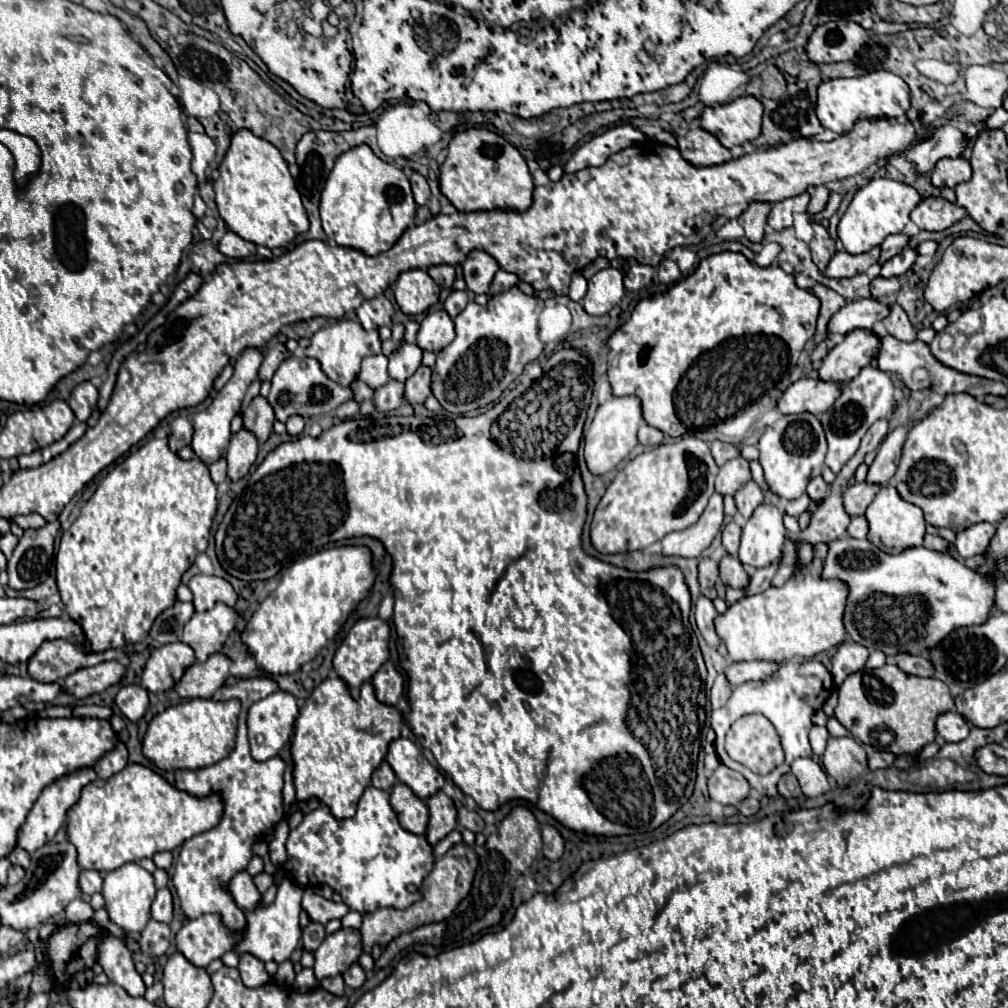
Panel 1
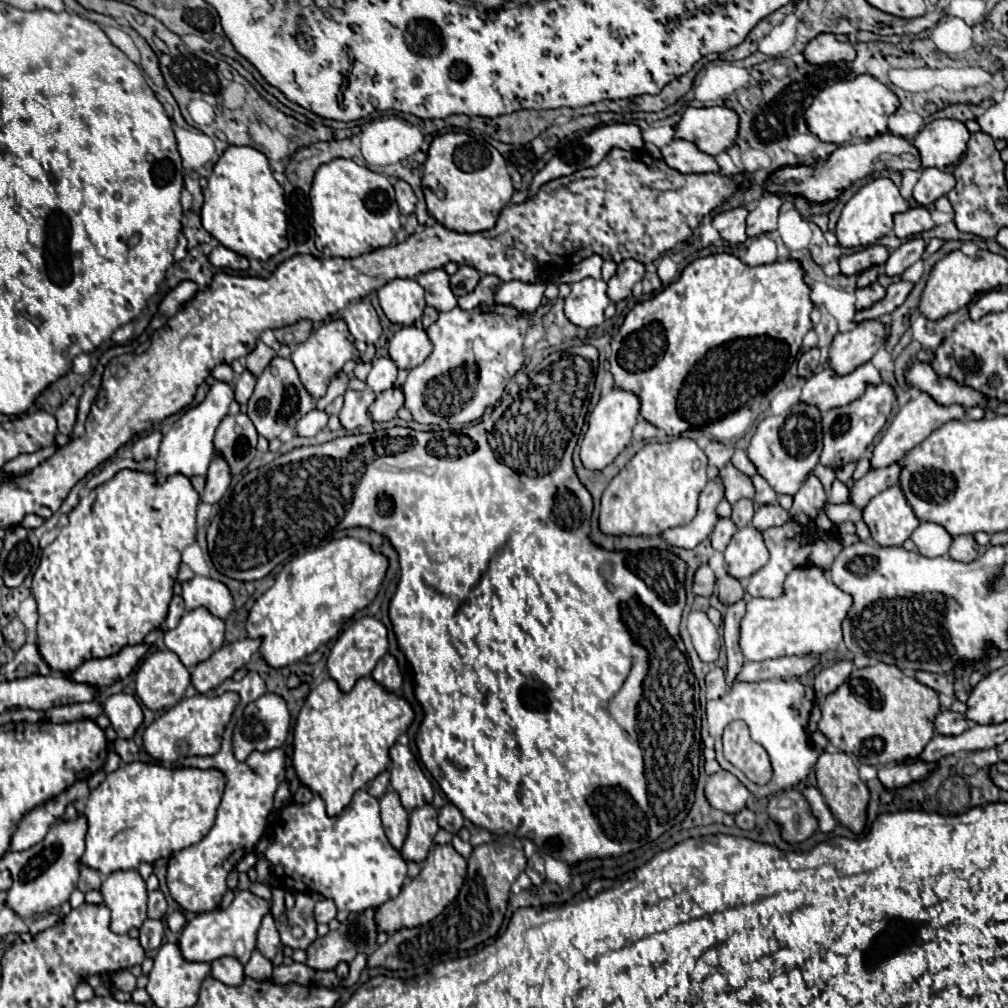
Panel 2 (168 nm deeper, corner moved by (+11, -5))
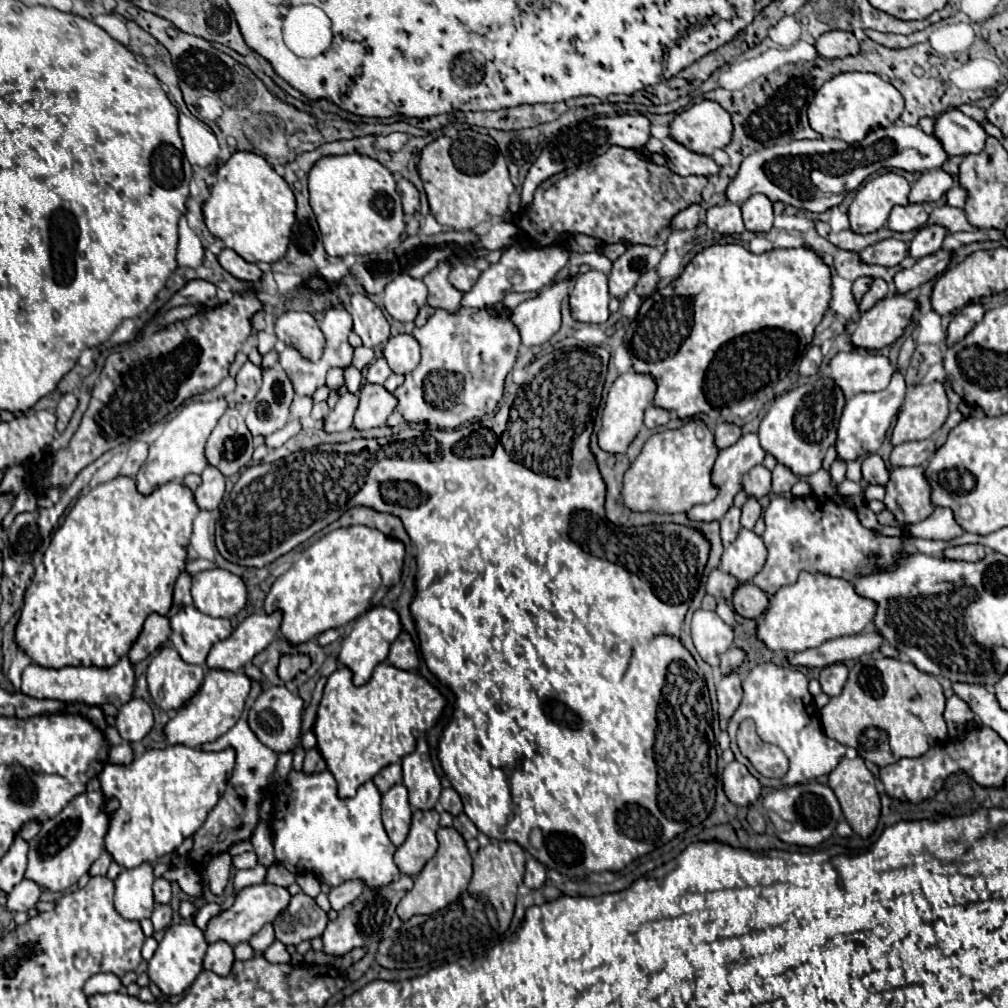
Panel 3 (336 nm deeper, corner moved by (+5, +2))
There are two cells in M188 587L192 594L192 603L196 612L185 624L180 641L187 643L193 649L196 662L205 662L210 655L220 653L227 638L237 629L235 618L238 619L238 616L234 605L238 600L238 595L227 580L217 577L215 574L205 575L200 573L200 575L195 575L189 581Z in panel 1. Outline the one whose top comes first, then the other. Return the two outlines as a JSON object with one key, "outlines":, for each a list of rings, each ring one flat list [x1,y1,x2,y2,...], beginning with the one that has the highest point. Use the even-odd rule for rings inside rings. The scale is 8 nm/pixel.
{"outlines":[[[195,575,188,583,192,594,192,603,196,612,213,609,219,602,234,608,238,595,227,580,213,575]],[[219,602,205,612,195,612,182,632,180,641,187,643,195,653,196,662,205,662,210,655,220,653,223,644,234,632,235,608]]]}

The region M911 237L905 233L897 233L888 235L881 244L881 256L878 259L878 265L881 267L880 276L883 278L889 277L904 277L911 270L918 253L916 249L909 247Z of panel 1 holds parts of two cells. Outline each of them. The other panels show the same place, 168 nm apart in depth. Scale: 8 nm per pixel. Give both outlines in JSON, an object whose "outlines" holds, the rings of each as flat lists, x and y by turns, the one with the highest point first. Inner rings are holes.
{"outlines":[[[897,233,894,235,888,235,881,244,881,256,878,259,878,265,881,266,885,261,895,257,898,253,904,250,904,247,908,247,911,237,905,233]],[[904,247,901,253,895,255,891,259,885,261,880,267,880,276,883,278,889,277,904,277,904,275,911,270,918,253,912,247]]]}

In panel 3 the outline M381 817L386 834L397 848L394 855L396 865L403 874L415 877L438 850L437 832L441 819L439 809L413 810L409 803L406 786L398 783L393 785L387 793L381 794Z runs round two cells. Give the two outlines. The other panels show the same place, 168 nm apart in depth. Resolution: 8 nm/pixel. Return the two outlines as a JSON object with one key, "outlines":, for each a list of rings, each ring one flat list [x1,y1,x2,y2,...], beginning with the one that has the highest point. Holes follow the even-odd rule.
{"outlines":[[[403,783,393,785,387,793,381,794,381,817,386,834,396,848,404,843,411,826,413,808]],[[438,808,413,810,408,836,395,851,394,861,403,874,415,877,438,850]]]}

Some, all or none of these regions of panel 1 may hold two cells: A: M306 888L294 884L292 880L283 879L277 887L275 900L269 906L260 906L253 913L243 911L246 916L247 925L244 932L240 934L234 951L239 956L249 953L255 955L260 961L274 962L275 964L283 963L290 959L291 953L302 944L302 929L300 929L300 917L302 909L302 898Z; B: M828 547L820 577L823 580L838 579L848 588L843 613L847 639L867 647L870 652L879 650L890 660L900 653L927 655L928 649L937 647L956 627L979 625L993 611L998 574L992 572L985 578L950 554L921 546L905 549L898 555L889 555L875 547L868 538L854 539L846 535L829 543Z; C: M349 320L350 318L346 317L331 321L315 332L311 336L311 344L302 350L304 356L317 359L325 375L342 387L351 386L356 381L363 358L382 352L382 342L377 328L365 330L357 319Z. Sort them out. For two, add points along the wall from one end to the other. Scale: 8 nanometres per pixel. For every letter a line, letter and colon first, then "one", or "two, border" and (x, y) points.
A: one
B: one
C: one

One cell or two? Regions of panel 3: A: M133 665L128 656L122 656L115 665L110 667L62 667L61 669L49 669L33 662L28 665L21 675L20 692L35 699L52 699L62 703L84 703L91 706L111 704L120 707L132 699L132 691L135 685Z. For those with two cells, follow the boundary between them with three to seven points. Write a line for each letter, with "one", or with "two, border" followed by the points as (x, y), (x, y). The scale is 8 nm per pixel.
A: one

